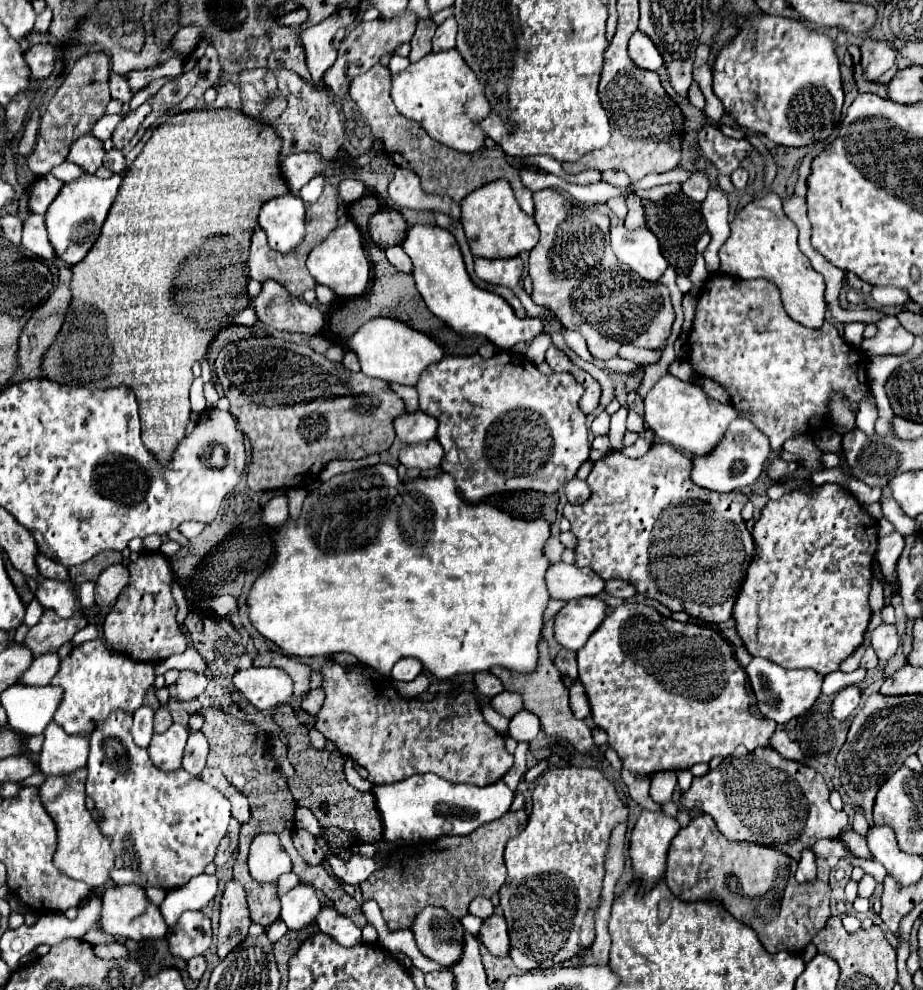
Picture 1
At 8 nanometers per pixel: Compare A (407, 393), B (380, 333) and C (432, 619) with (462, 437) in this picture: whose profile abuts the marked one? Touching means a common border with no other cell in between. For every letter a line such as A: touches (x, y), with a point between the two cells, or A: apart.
A: touches (418, 396)
B: touches (427, 367)
C: touches (459, 490)

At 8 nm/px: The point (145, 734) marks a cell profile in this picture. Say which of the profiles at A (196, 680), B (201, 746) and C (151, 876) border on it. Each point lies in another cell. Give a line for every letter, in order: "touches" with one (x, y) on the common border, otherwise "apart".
A: apart
B: apart
C: touches (132, 735)

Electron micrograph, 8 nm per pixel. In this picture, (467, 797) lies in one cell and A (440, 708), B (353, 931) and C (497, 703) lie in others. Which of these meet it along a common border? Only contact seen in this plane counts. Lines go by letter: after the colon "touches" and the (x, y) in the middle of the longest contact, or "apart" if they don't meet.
A: touches (440, 777)
B: apart
C: apart

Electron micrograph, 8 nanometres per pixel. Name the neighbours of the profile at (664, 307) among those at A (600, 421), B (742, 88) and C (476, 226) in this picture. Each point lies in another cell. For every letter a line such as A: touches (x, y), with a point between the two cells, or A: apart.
A: apart
B: apart
C: touches (538, 233)

